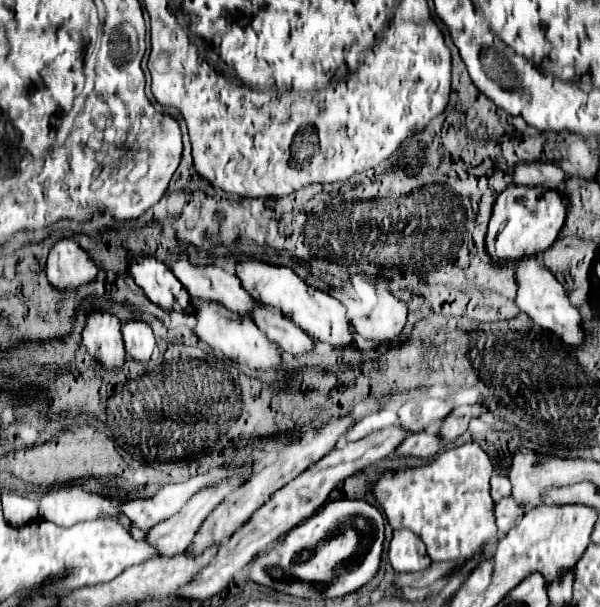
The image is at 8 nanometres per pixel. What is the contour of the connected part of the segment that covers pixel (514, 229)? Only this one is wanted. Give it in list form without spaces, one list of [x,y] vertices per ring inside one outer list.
[[[508,186],[494,202],[494,212],[486,234],[486,254],[494,262],[520,262],[526,256],[534,256],[552,246],[562,230],[566,218],[566,200],[560,192],[546,190],[544,194],[534,194],[526,186]]]

